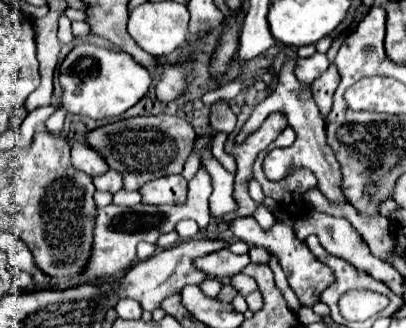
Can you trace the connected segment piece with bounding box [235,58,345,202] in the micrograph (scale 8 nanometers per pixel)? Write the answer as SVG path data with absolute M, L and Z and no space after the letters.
M295 58L285 60L281 72L279 72L279 86L277 90L267 96L263 102L259 102L251 114L251 118L245 122L241 131L235 139L235 143L242 143L252 132L257 130L267 118L267 114L271 112L283 112L289 120L289 126L297 132L297 140L295 144L288 148L273 149L271 154L266 155L263 163L265 175L272 181L283 180L287 178L293 170L299 168L309 168L317 178L319 178L319 190L335 202L343 202L343 192L339 190L339 182L341 182L341 170L339 170L339 162L335 160L331 148L325 142L325 126L323 126L323 118L319 114L317 104L313 102L309 84L303 84L297 76L295 76Z

